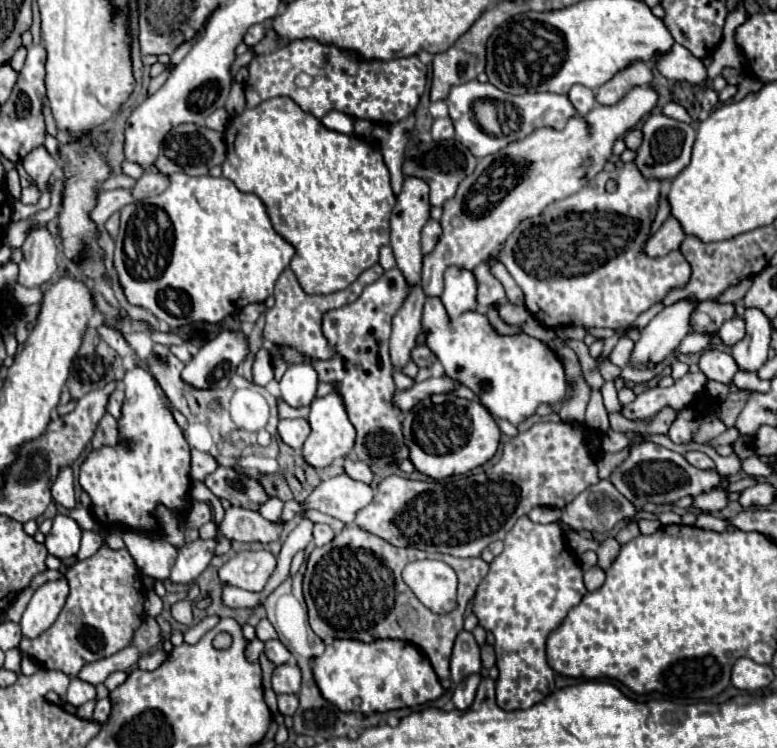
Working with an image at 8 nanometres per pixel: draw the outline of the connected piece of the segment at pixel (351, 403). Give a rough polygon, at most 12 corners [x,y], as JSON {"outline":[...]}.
{"outline":[[394,267],[354,303],[324,313],[328,361],[368,465],[408,457],[392,407],[392,317],[408,299]]}

